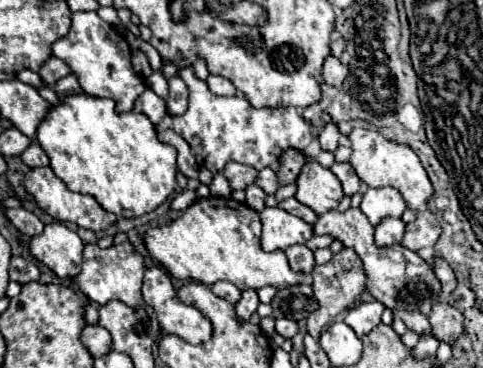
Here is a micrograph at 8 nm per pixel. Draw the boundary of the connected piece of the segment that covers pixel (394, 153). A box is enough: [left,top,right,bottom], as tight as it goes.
[349,127,433,211]

